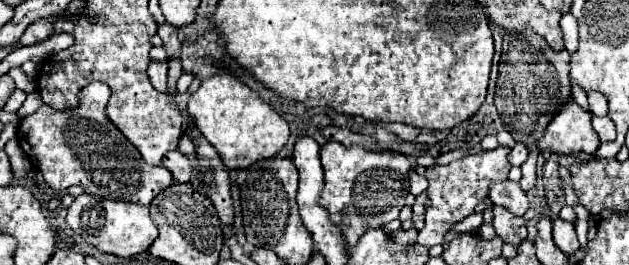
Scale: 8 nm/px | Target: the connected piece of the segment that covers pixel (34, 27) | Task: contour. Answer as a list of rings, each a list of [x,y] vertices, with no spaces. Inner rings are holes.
[[[49,17],[49,19],[43,19],[43,21],[31,23],[31,25],[25,29],[23,37],[19,39],[19,45],[21,45],[21,47],[35,45],[35,43],[45,41],[49,35],[53,35],[53,19],[55,19],[55,17]]]

